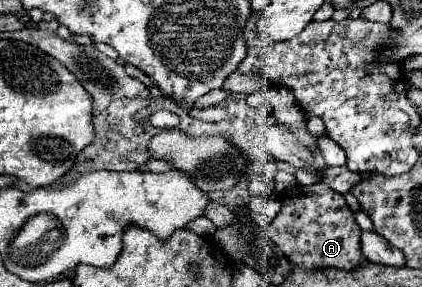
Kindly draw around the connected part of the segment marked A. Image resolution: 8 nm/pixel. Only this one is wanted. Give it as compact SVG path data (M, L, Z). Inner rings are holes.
M325 183L309 187L293 187L281 199L283 207L267 229L267 237L285 253L285 257L309 271L313 269L345 269L359 267L365 257L361 253L361 229L349 209L345 197Z

